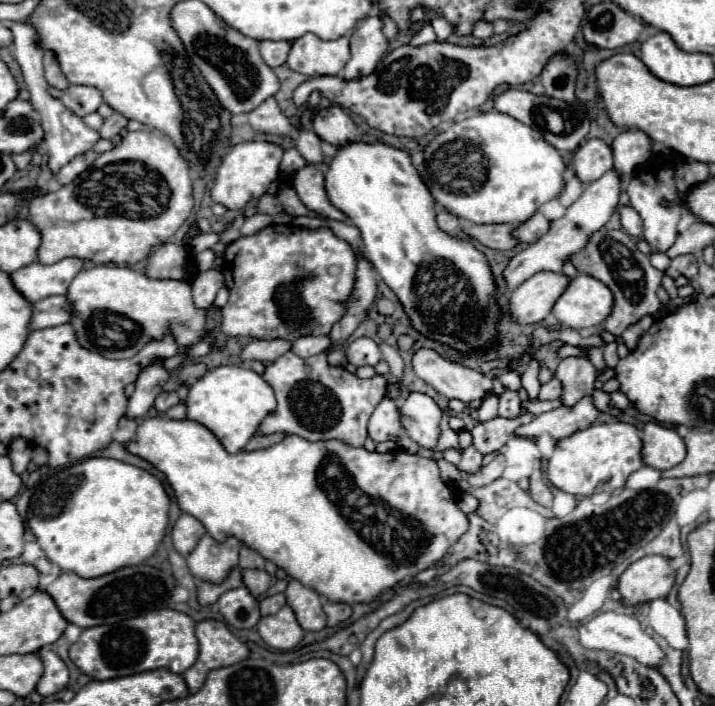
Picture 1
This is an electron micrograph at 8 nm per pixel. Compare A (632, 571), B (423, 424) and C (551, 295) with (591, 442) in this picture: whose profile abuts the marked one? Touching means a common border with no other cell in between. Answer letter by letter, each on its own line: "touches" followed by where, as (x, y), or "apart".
A: apart
B: apart
C: apart

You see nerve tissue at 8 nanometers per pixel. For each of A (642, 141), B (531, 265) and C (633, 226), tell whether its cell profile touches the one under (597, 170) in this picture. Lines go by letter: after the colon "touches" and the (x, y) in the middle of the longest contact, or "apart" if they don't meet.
A: touches (613, 155)
B: touches (599, 176)
C: apart

